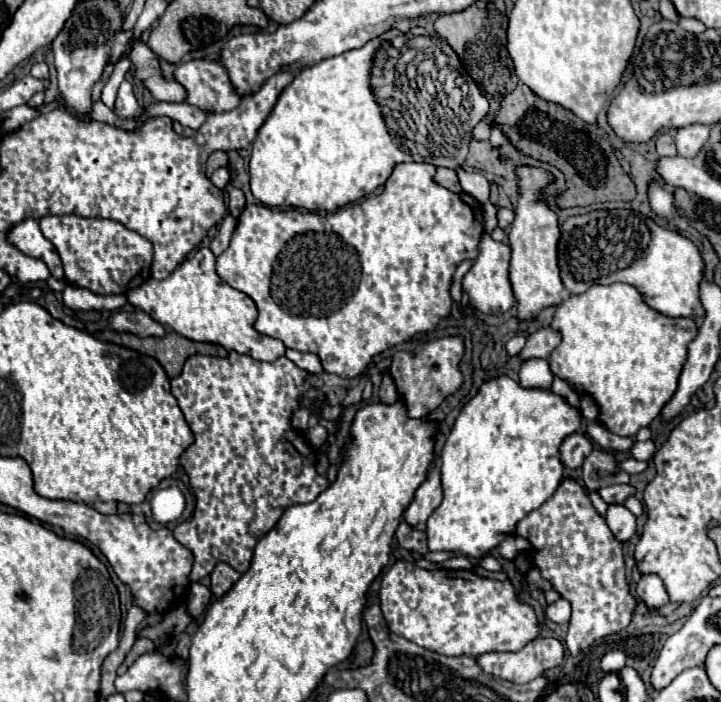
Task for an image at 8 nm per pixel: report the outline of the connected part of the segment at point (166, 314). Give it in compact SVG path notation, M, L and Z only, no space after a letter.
M199 248L197 252L193 252L165 280L151 278L143 286L131 290L127 294L127 300L131 306L145 310L153 320L169 326L189 340L219 344L225 350L235 350L263 362L273 362L285 354L285 346L281 340L267 338L253 328L253 322L257 318L255 302L247 294L227 286L221 280L215 270L215 256L209 248Z

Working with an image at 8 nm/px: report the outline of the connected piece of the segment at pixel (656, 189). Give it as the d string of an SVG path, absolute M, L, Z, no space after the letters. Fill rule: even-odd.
M649 180L649 202L651 202L651 210L657 216L671 216L671 214L675 214L673 194L667 192L665 188L661 188L655 180Z

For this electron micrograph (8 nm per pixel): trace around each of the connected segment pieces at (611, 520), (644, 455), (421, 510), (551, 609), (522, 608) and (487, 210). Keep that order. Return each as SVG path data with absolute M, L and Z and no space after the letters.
M609 504L605 514L607 526L621 540L629 540L635 534L635 516L623 504Z
M647 440L647 442L635 442L633 448L631 448L631 454L637 460L651 460L653 454L655 454L655 444L651 440Z
M431 468L427 480L419 486L415 492L413 502L405 510L403 518L405 522L415 528L415 530L425 530L425 522L431 516L431 512L441 504L443 492L441 492L441 480L439 480L439 470Z
M559 598L557 602L553 602L553 604L547 606L545 614L555 624L567 624L569 616L571 616L571 606L569 606L569 602L565 598Z
M399 560L383 576L379 598L391 632L445 656L517 652L539 636L533 608L517 602L511 582L481 578L471 570L425 570Z
M487 202L483 204L483 214L485 214L485 232L491 232L497 226L497 208Z

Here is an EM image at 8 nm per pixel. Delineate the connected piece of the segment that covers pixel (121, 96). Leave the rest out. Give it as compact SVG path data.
M121 82L119 92L117 92L117 102L115 102L113 112L115 112L115 116L121 116L121 118L141 116L141 114L145 112L145 108L137 104L137 98L135 98L133 88L131 88L129 82Z

